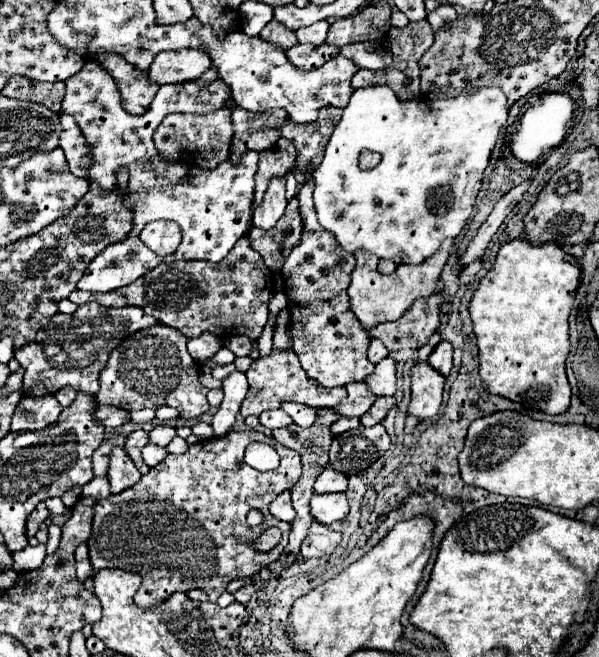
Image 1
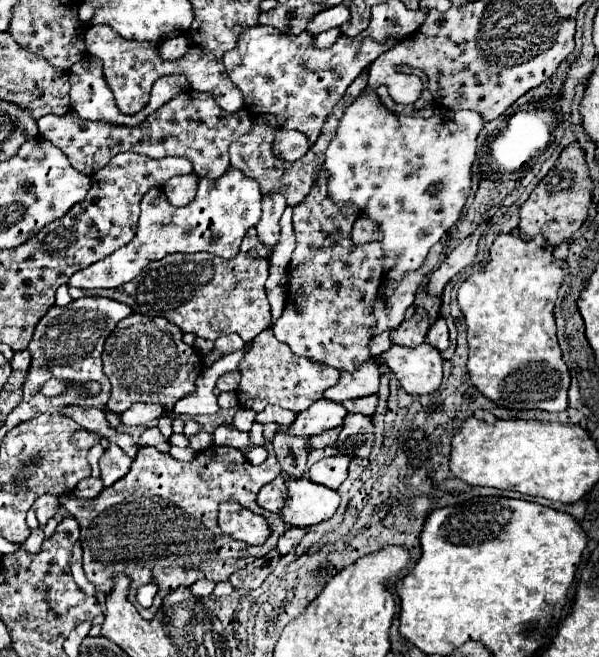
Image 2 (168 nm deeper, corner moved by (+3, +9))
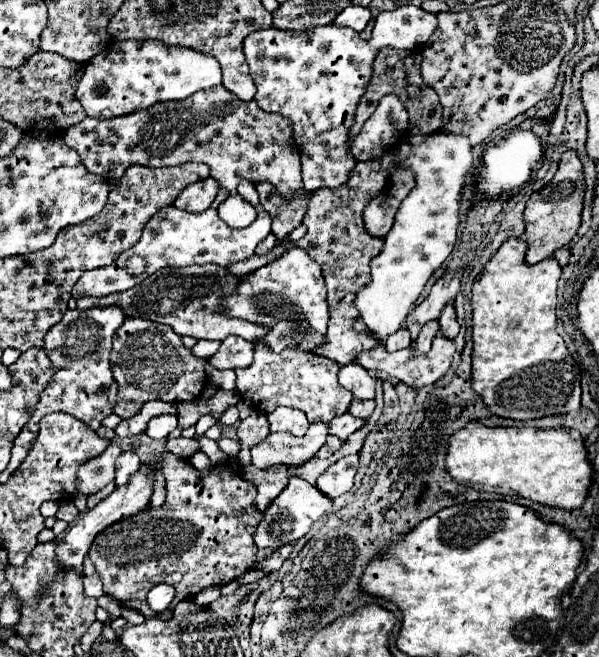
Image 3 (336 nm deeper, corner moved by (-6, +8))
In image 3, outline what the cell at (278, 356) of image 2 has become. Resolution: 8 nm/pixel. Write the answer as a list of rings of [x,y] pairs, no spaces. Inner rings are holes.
[[[260,342],[254,348],[252,364],[235,370],[236,390],[260,412],[268,414],[278,406],[292,406],[306,412],[310,422],[330,422],[334,416],[344,414],[352,402],[352,394],[338,382],[338,370],[340,366],[330,358],[300,352],[298,348],[286,348],[280,354],[274,354],[264,342]]]

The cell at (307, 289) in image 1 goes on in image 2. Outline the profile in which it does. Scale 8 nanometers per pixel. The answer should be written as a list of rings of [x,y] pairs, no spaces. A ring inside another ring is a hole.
[[[323,169],[317,183],[313,185],[311,193],[303,199],[303,203],[299,203],[295,209],[293,209],[293,225],[295,225],[295,235],[297,235],[297,247],[293,251],[293,257],[288,265],[288,271],[290,275],[290,284],[287,287],[287,302],[281,317],[273,323],[273,333],[275,337],[289,345],[289,349],[295,353],[295,355],[301,355],[301,357],[309,357],[311,361],[317,361],[317,363],[323,363],[323,365],[331,365],[339,371],[355,371],[357,365],[365,363],[371,359],[371,353],[369,353],[369,339],[373,337],[371,333],[371,327],[375,327],[375,315],[373,315],[373,299],[377,297],[377,289],[379,289],[379,283],[381,283],[381,263],[383,263],[383,249],[381,249],[381,243],[365,243],[363,247],[361,245],[355,245],[351,241],[351,227],[353,227],[353,221],[359,217],[359,211],[357,207],[353,207],[353,203],[345,205],[345,207],[337,207],[331,199],[329,199],[329,193],[327,193],[327,181],[329,181],[329,173]]]

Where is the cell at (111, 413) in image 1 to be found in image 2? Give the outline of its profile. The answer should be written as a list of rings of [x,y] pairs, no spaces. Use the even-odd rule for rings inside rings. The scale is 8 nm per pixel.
[[[135,403],[131,409],[127,409],[125,413],[121,413],[119,417],[121,417],[123,425],[147,425],[149,421],[153,421],[153,419],[157,419],[161,415],[169,415],[163,405]]]

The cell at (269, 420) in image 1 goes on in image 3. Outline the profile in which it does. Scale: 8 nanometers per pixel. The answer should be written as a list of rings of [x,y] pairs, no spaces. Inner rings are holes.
[[[276,408],[268,414],[270,432],[292,432],[294,436],[306,434],[310,422],[302,410],[296,408]]]

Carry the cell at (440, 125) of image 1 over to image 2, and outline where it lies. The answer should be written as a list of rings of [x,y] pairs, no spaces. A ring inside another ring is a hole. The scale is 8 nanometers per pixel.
[[[361,93],[353,105],[347,107],[343,119],[341,119],[341,125],[337,129],[337,135],[335,139],[331,141],[327,153],[325,153],[325,169],[331,173],[329,177],[329,197],[333,199],[333,203],[341,205],[341,203],[353,203],[359,207],[361,213],[369,215],[373,221],[379,223],[381,231],[383,231],[383,241],[381,241],[381,247],[383,247],[383,277],[389,279],[389,281],[401,281],[405,273],[409,271],[415,271],[423,265],[429,249],[449,231],[449,227],[461,217],[461,211],[463,211],[463,205],[467,201],[467,195],[471,191],[471,165],[475,161],[475,149],[477,149],[477,135],[479,131],[483,129],[483,119],[479,113],[475,111],[449,111],[449,109],[437,109],[433,117],[429,119],[415,119],[415,117],[405,117],[405,115],[397,115],[393,111],[389,111],[377,97],[377,93]]]

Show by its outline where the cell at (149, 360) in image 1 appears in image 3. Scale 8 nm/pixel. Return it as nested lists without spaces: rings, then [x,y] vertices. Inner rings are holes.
[[[126,318],[124,324],[116,330],[112,342],[110,364],[114,380],[120,388],[114,414],[120,418],[134,416],[148,400],[164,400],[170,404],[196,400],[208,384],[204,370],[206,360],[194,356],[170,326],[154,324],[152,320],[142,318]]]

